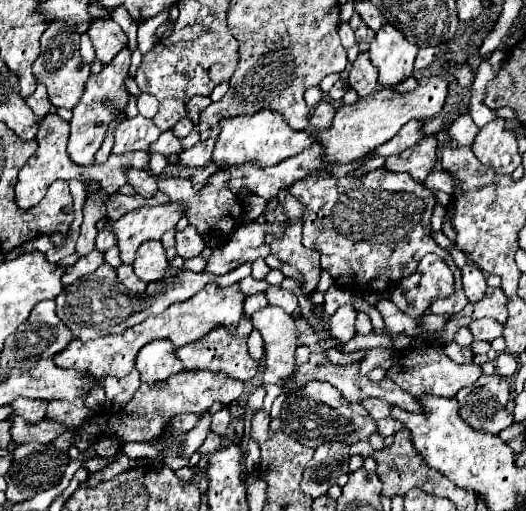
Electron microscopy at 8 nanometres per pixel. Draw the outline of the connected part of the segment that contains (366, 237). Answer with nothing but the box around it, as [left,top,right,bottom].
[289,170,469,314]

